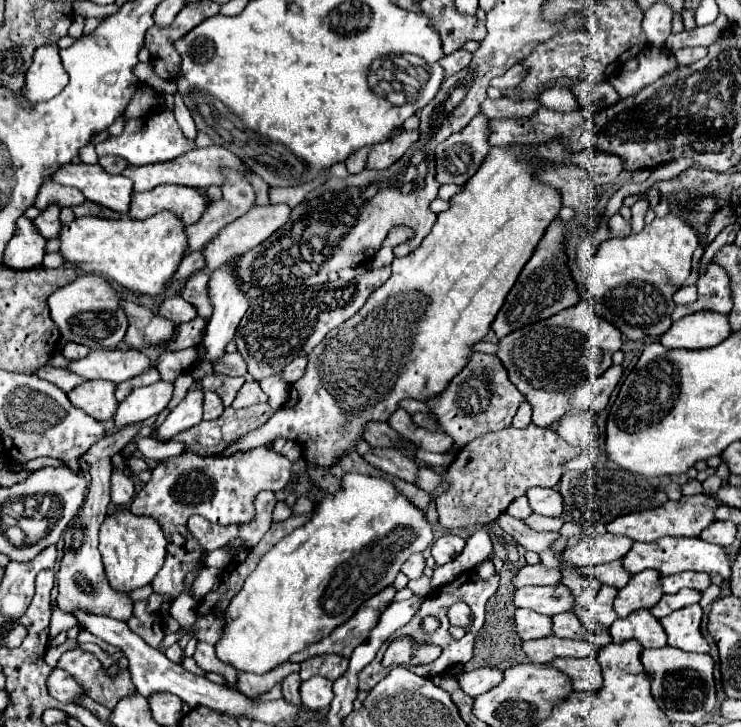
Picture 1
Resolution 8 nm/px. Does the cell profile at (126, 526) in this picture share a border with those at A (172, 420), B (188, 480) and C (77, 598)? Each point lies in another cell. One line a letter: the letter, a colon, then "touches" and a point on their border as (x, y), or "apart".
A: apart
B: touches (163, 532)
C: touches (102, 561)

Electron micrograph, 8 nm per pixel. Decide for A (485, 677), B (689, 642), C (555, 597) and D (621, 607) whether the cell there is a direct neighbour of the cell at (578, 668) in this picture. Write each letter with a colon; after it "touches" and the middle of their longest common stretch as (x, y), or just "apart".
A: apart
B: apart
C: apart
D: apart

